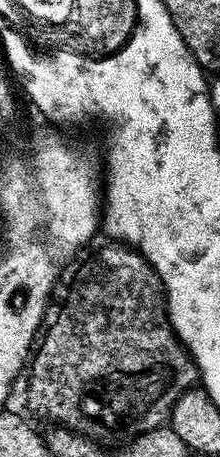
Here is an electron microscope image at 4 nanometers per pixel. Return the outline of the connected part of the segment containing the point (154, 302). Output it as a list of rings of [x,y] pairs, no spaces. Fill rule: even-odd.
[[[112,241],[109,244],[109,247],[102,248],[93,259],[88,259],[81,265],[80,272],[77,273],[76,280],[72,283],[72,292],[69,293],[68,300],[64,303],[64,308],[57,313],[56,320],[52,324],[51,322],[47,324],[39,340],[38,350],[30,363],[32,376],[28,379],[28,407],[34,414],[49,419],[47,421],[49,424],[66,426],[96,441],[104,441],[108,431],[129,431],[129,436],[135,437],[144,434],[145,431],[153,431],[156,427],[165,426],[166,420],[172,413],[173,400],[179,398],[181,392],[195,388],[198,383],[196,362],[182,346],[171,321],[168,320],[166,292],[164,286],[160,284],[158,273],[150,265],[148,258],[141,255],[135,247],[129,247],[119,241]]]

